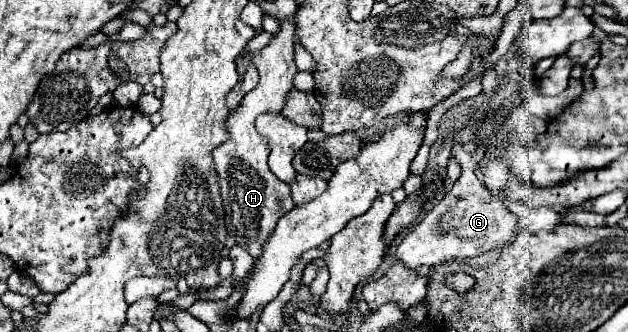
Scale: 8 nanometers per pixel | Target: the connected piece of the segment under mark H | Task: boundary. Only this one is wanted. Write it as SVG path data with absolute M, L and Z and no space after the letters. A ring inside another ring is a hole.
M295 16L293 22L279 22L279 32L271 38L271 42L263 50L251 54L251 62L259 72L259 86L251 90L243 98L237 112L227 118L231 140L213 150L227 232L235 238L235 244L243 246L253 256L253 260L257 260L257 254L261 254L261 246L265 244L265 238L269 238L269 232L273 232L273 226L277 226L277 218L281 218L281 214L287 214L293 206L289 186L281 182L267 166L269 142L265 142L265 138L257 134L255 118L263 112L281 112L285 96L293 88L293 78L297 74L297 66L293 62L293 48L297 42L295 28Z

